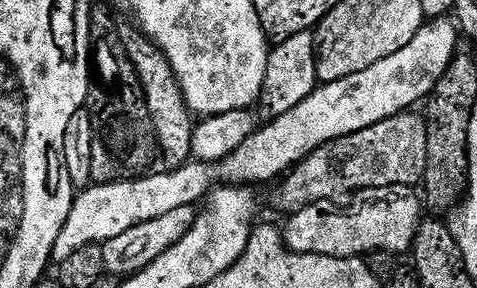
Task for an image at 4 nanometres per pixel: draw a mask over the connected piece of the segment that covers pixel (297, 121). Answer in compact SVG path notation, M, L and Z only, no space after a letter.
M436 17L425 22L414 41L406 45L406 49L398 49L398 53L390 53L390 57L378 61L378 65L370 65L370 69L362 69L362 73L350 73L350 77L342 77L342 81L320 83L316 90L310 93L310 97L306 97L306 101L290 109L290 113L275 116L265 127L264 124L257 126L253 134L246 137L237 147L217 158L217 163L189 161L182 167L161 170L161 175L148 173L143 177L122 179L118 183L98 183L83 188L72 200L70 217L66 217L62 233L58 233L51 262L58 265L66 261L66 257L70 257L70 253L75 253L79 247L91 243L101 245L110 241L110 237L125 233L126 229L134 229L134 225L142 225L142 221L154 221L154 217L166 217L166 213L174 213L174 209L199 204L217 185L257 185L256 183L266 183L270 179L277 180L322 145L353 135L362 129L370 129L370 125L378 125L390 117L415 108L415 103L423 104L446 73L450 61L456 56L456 35L458 36L458 27L451 18Z

